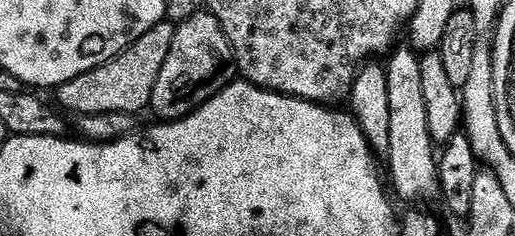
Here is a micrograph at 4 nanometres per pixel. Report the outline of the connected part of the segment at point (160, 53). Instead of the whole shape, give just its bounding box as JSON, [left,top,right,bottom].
[56,21,174,116]

